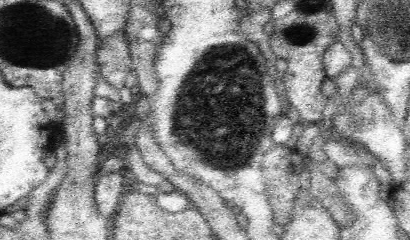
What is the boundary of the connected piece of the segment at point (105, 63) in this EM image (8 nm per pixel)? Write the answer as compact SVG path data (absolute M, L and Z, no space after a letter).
M119 31L107 37L99 45L96 57L99 75L114 89L122 89L131 70L130 50L125 32Z

